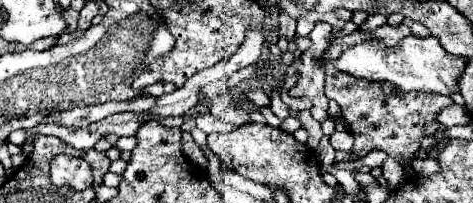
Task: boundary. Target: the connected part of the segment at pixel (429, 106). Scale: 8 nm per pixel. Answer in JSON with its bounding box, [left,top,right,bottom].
[321,23,453,159]

